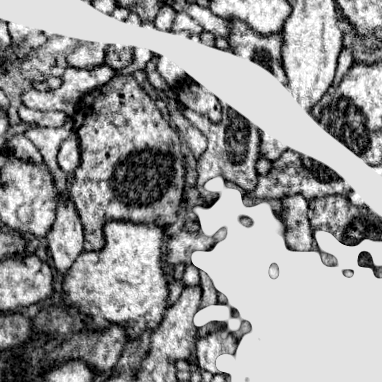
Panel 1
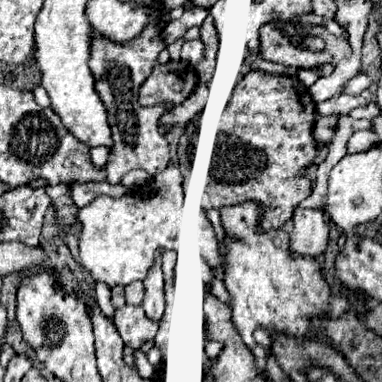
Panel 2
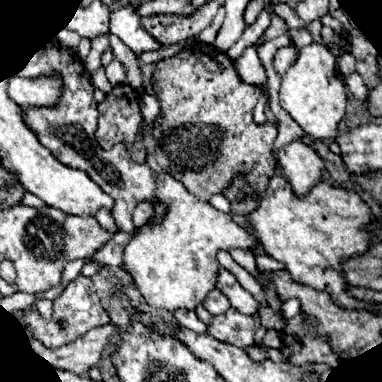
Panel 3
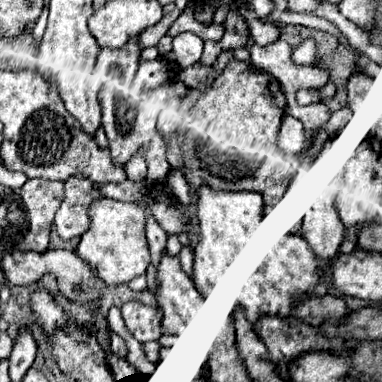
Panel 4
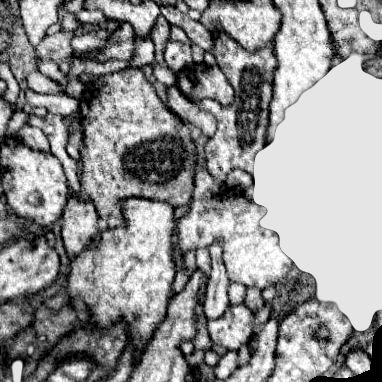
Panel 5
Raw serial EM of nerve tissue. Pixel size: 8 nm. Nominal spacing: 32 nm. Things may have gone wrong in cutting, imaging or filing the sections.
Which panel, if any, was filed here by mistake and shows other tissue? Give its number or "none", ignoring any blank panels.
none

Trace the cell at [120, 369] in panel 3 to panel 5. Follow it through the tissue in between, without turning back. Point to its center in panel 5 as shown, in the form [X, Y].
[309, 339]

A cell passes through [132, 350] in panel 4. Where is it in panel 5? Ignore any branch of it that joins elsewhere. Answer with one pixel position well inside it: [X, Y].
[226, 367]

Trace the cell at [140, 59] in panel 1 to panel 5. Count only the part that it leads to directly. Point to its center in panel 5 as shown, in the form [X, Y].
[143, 54]

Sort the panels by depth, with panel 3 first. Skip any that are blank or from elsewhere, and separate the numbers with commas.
3, 2, 5, 1, 4

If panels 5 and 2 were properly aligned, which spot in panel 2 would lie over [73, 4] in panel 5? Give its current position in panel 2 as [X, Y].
[318, 5]

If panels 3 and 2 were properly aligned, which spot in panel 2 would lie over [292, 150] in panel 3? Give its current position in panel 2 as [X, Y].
[308, 220]

